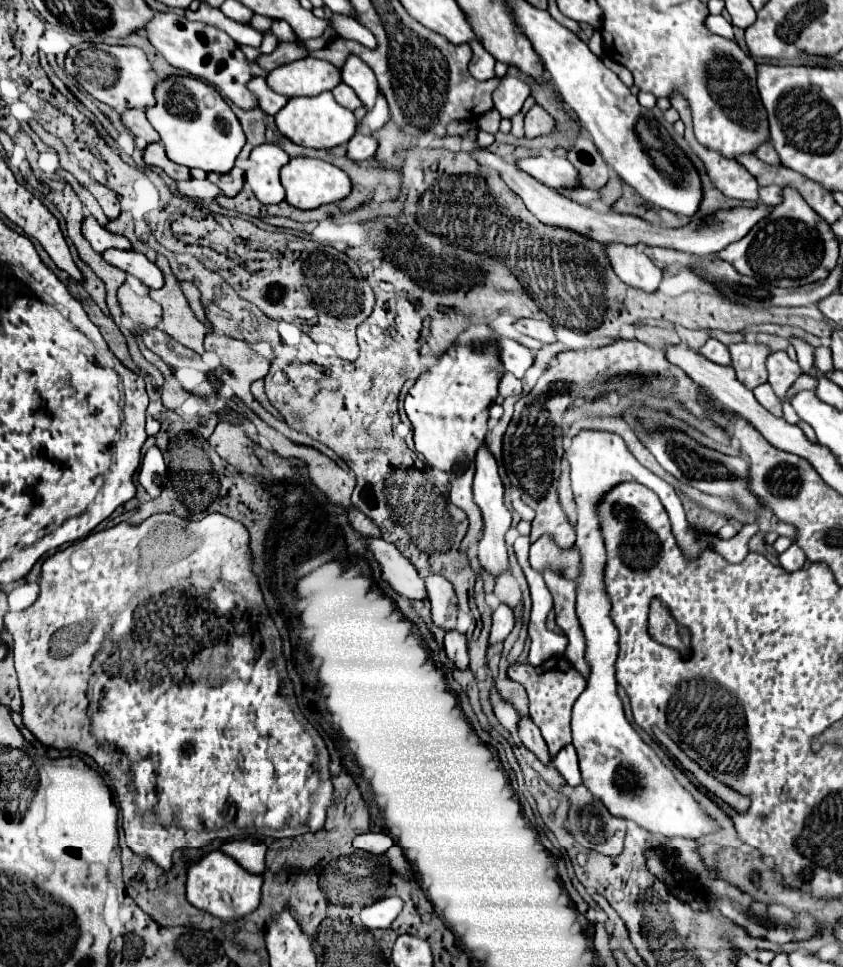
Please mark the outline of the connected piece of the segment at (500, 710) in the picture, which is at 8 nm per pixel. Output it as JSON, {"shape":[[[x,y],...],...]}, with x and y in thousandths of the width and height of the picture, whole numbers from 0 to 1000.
{"shape":[[[587,711],[582,714],[582,726],[585,726],[585,734],[587,734],[587,740],[590,740],[592,749],[594,749],[594,751],[597,751],[611,765],[616,765],[616,763],[613,763],[616,738],[609,734],[606,728],[601,728],[601,726],[597,726],[597,724],[592,722],[592,718],[590,718]]]}

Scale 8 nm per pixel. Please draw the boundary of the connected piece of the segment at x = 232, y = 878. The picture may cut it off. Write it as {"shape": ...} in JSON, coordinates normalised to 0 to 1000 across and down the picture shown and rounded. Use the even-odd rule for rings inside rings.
{"shape":[[[250,881],[241,885],[234,893],[227,893],[222,900],[222,931],[231,939],[248,943],[265,953],[279,953],[281,949],[302,943],[310,935],[310,916],[310,906],[295,904],[274,885],[265,881]]]}

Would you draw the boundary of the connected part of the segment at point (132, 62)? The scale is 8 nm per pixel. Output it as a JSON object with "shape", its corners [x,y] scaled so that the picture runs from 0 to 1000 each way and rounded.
{"shape":[[[96,43],[96,46],[84,48],[84,52],[79,54],[77,74],[84,77],[110,101],[129,108],[139,116],[146,116],[151,112],[170,114],[172,110],[179,110],[179,105],[184,105],[181,101],[184,79],[167,50]]]}

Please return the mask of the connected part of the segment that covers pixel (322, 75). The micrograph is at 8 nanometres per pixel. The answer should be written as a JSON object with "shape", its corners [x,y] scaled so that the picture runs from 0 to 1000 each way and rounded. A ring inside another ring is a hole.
{"shape":[[[359,60],[331,68],[317,77],[317,89],[333,99],[374,99],[383,93],[395,93],[405,81],[402,72],[388,62]]]}

